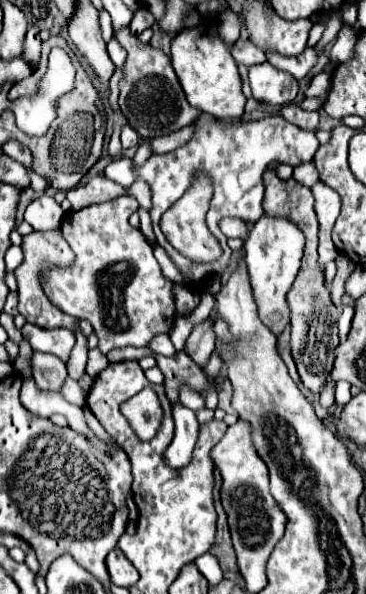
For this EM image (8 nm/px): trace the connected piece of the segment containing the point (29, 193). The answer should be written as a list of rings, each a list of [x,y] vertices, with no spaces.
[[[30,185],[27,189],[22,191],[21,197],[19,200],[19,205],[17,206],[17,213],[16,213],[16,226],[24,220],[24,213],[28,205],[34,201],[35,199],[35,192],[33,190],[33,185]]]

